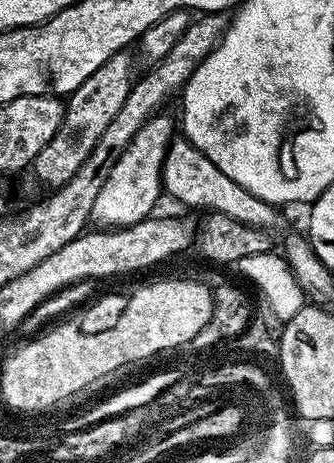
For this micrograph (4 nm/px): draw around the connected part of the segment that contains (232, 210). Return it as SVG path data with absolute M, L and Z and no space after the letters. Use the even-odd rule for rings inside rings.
M173 138L164 158L160 178L163 190L167 194L169 191L178 202L185 203L188 207L201 207L204 213L225 215L236 221L248 223L251 227L273 229L272 227L280 223L280 215L276 212L279 210L273 204L254 197L254 193L242 189L242 185L230 181L230 177L226 177L226 173L222 173L222 169L214 165L214 161L210 161L200 150L193 147L187 138Z

